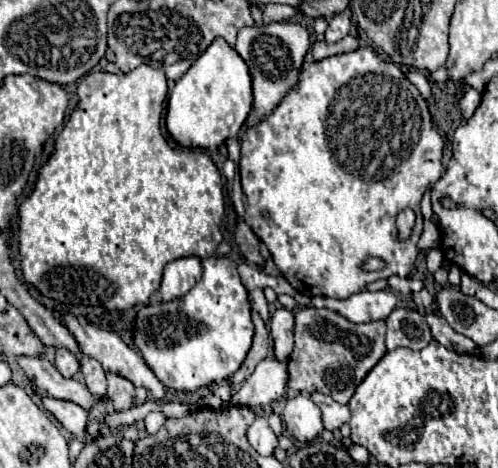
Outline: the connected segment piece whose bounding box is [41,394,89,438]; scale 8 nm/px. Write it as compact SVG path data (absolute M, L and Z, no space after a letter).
M41 396L41 402L45 406L45 410L49 410L73 436L83 438L83 428L89 422L89 414L87 410L83 410L79 404L69 402L69 400L57 400L51 396Z

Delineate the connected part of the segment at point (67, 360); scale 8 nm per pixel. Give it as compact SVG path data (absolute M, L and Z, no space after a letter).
M59 348L55 354L55 368L61 372L63 378L75 378L79 374L79 362L67 348Z

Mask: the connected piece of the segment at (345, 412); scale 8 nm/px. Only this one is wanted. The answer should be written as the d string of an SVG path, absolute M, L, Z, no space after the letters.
M313 392L313 394L311 394L311 400L313 400L313 402L321 408L321 412L323 412L323 426L325 426L325 430L335 432L335 430L341 428L341 424L349 422L349 418L351 418L349 408L343 406L343 404L339 404L339 402L335 402L331 396L321 394L321 392Z

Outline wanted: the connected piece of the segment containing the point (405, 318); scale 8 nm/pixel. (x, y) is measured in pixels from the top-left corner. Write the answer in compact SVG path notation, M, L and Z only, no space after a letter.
M395 308L387 318L387 350L399 346L411 350L423 350L433 338L429 338L429 326L423 316L411 308Z

